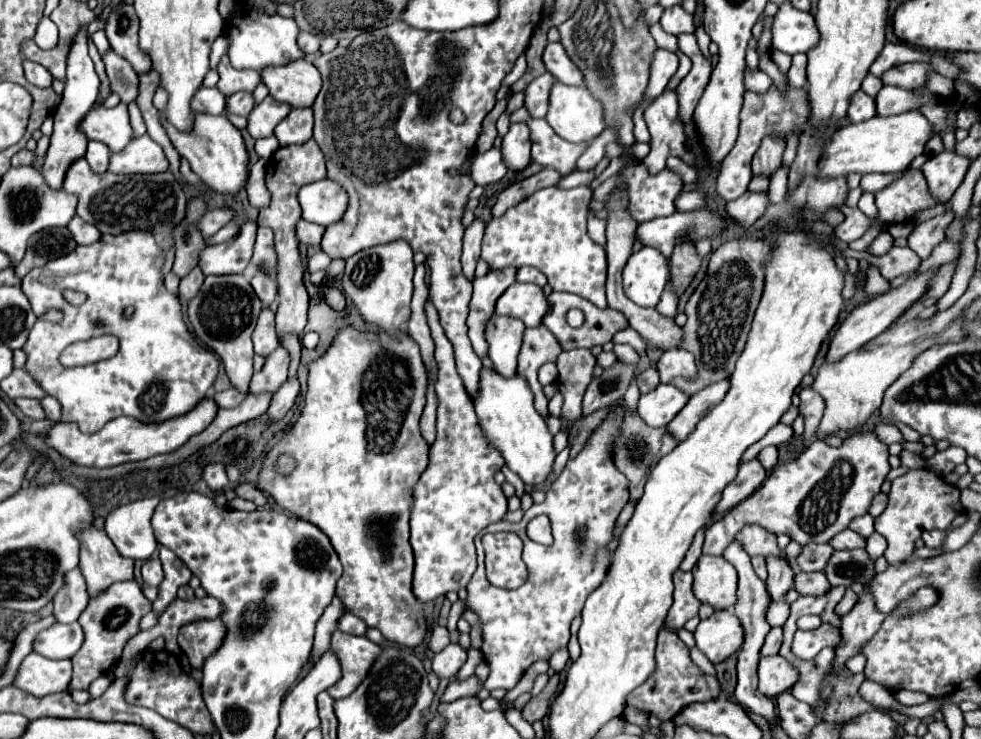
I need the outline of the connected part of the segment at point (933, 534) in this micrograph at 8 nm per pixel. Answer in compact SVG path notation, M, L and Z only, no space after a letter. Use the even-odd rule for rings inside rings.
M926 531L922 535L922 541L926 543L926 547L940 547L940 543L942 543L944 537L946 537L944 531Z

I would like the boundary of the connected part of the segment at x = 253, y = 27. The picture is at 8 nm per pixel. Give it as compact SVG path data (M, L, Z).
M236 3L232 17L228 19L228 25L224 27L224 37L228 41L228 59L232 67L236 69L256 69L262 71L264 67L272 65L284 65L292 59L302 59L304 53L296 45L298 27L294 19L282 17L282 15L270 15L262 9Z

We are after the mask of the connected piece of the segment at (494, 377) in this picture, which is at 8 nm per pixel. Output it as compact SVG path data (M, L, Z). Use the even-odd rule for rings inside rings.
M482 367L478 391L470 399L488 445L502 453L506 467L514 471L526 485L542 485L546 475L552 471L556 455L552 449L552 435L548 433L546 421L536 413L532 405L534 395L528 383L520 375L502 377L494 369Z

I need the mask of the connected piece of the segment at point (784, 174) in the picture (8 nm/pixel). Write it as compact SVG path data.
M780 165L772 177L770 177L770 195L772 195L772 203L782 203L784 195L788 191L788 165Z

